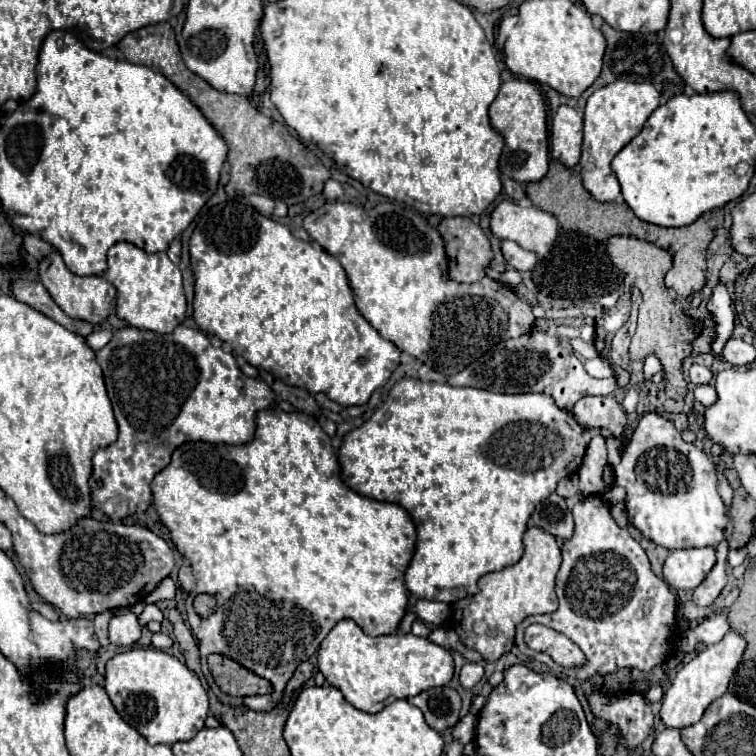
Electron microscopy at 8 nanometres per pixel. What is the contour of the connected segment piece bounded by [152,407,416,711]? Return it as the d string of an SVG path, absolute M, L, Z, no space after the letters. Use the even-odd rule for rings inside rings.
M270 407L270 409L262 409L256 413L256 433L254 439L250 443L244 445L212 445L212 443L204 443L204 441L190 441L180 445L174 453L170 463L154 477L152 481L152 501L156 507L156 513L160 515L162 523L170 529L170 537L172 543L176 545L176 549L182 553L182 557L186 557L192 565L194 577L196 577L196 589L188 595L186 599L186 611L188 611L188 623L192 633L198 639L198 647L200 647L200 655L202 655L202 671L206 673L206 659L210 653L220 653L236 663L240 663L242 667L246 667L248 671L256 673L258 677L264 677L272 683L272 693L270 695L256 695L254 699L246 699L242 703L228 703L232 707L248 707L252 711L270 711L274 709L280 699L282 699L282 691L288 683L288 679L292 677L294 669L310 659L318 645L322 643L322 639L332 631L332 627L342 621L342 619L352 619L356 621L366 635L388 635L388 633L396 633L398 631L398 623L406 613L406 605L408 605L408 597L406 597L406 585L404 585L404 571L412 559L414 553L414 545L416 545L416 527L410 519L410 515L396 503L382 503L376 499L366 499L358 493L354 493L352 489L348 489L342 481L340 481L340 465L336 459L336 451L330 445L330 437L322 431L322 427L318 425L318 421L302 411L282 411L278 407ZM200 593L208 593L216 599L216 611L202 619L196 611L194 611L194 597Z

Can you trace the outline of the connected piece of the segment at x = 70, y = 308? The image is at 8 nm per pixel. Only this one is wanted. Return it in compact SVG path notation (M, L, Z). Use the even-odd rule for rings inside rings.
M58 251L50 253L44 261L40 261L38 275L52 299L56 301L56 305L72 319L82 319L92 325L104 325L108 317L116 311L116 287L108 283L104 277L80 277L72 273Z

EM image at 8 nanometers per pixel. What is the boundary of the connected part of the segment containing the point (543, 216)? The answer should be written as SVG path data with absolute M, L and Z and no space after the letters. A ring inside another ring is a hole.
M502 199L490 215L490 231L498 239L510 239L544 257L558 237L558 221L538 207L520 207L510 199Z

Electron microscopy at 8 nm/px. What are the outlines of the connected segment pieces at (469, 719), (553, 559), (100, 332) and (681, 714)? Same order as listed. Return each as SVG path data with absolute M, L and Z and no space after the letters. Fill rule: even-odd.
M468 713L452 727L452 737L458 739L462 745L468 745L474 741L474 727L476 727L476 717Z
M528 527L524 533L522 559L502 571L484 575L478 581L480 591L452 605L452 625L462 641L476 649L486 661L498 661L514 645L514 629L530 615L556 611L554 577L560 569L560 545L542 527Z
M96 329L94 333L90 333L86 337L86 345L92 349L92 351L98 351L100 347L104 347L108 341L110 341L112 333L108 329Z
M728 631L728 635L724 635L722 641L708 645L690 663L686 663L676 673L676 677L672 679L672 683L668 685L668 689L662 697L662 709L660 709L662 723L666 727L676 727L676 729L684 729L684 727L698 723L702 719L706 707L726 693L728 683L730 683L730 679L740 663L740 657L744 653L744 647L746 647L744 637L736 635L734 631Z

